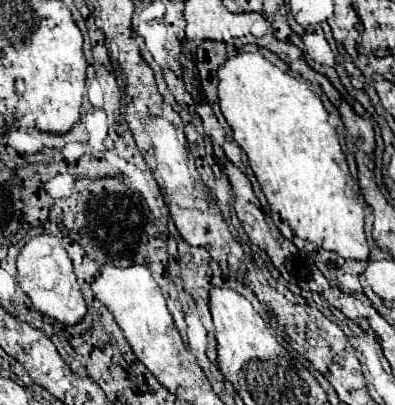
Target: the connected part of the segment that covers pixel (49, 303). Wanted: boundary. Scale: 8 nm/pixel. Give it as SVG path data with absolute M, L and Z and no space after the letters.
M37 235L25 243L17 257L17 281L21 289L31 297L31 303L37 311L57 319L65 325L75 325L83 319L87 305L83 301L81 289L77 285L71 259L57 237L53 235Z

